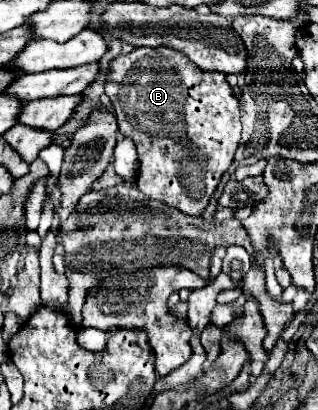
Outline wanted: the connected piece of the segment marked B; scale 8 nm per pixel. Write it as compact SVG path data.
M166 46L136 48L110 62L106 70L106 94L114 104L120 132L136 144L140 162L138 188L148 198L178 208L182 214L200 216L240 144L238 98L232 94L226 76L220 72L204 72L182 52Z

